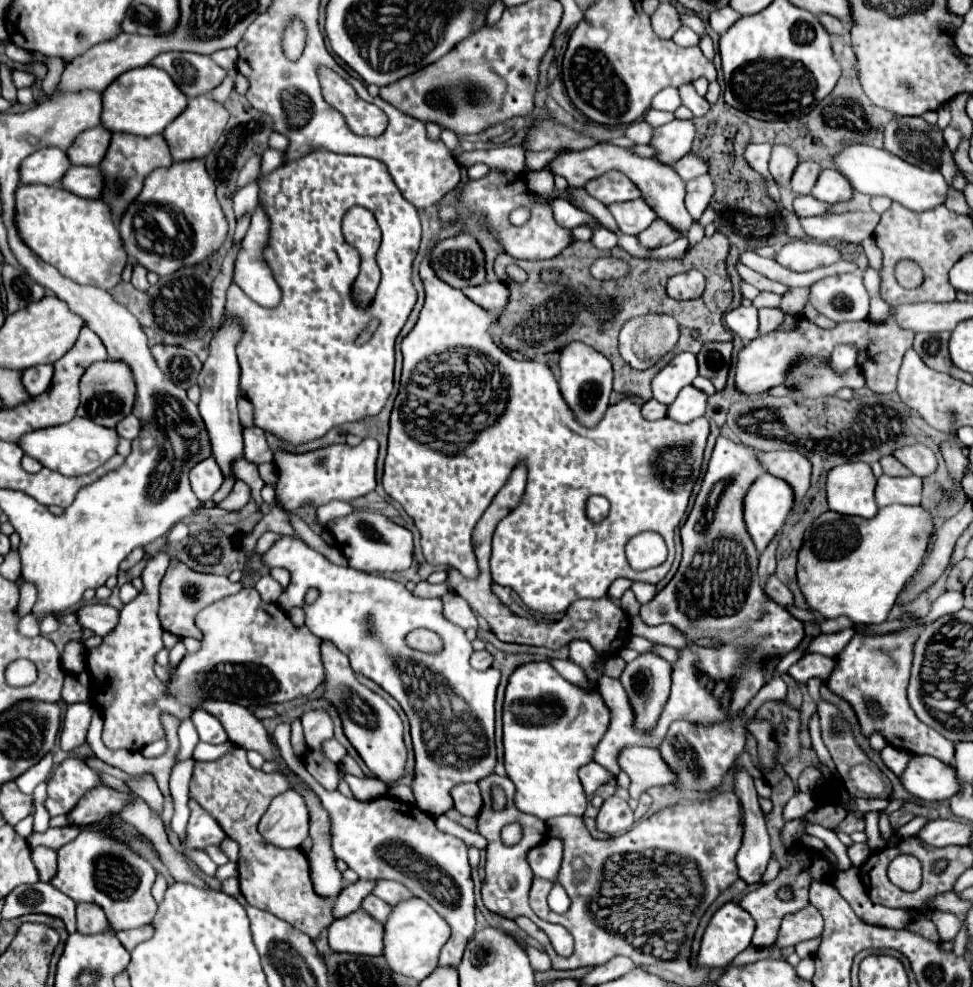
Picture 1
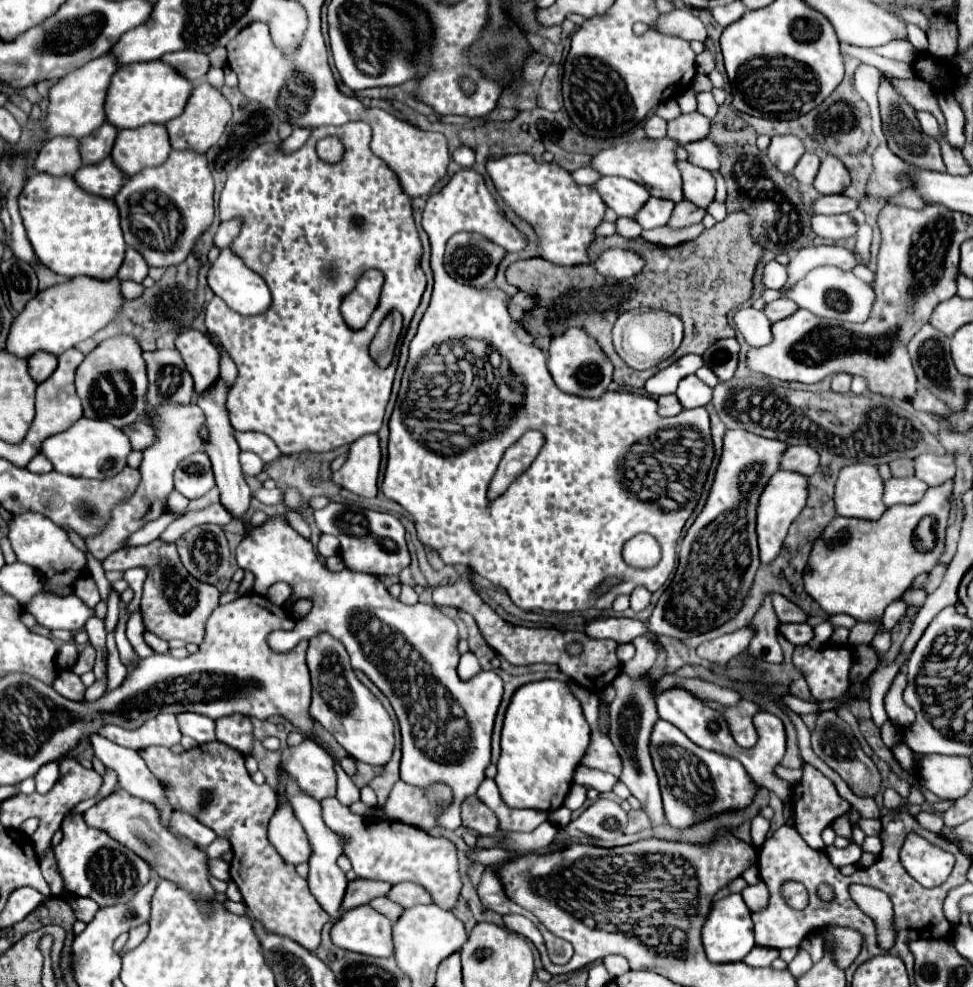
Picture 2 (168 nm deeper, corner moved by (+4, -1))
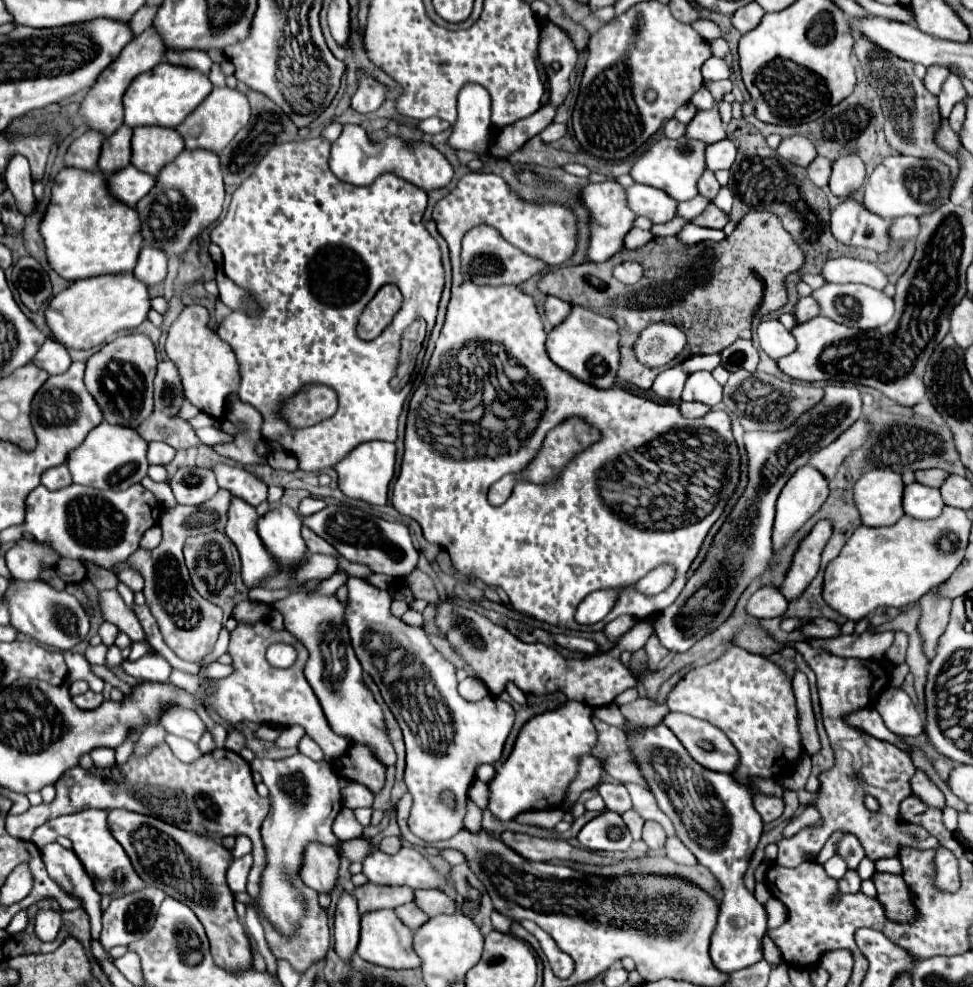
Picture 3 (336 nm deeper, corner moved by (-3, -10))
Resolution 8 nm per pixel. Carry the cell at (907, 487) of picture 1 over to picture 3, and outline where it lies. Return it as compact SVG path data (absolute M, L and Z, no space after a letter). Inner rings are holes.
M909 484L905 488L905 498L903 498L903 508L905 514L913 518L923 518L931 520L941 514L945 502L941 500L941 492L937 488L925 486L925 484Z

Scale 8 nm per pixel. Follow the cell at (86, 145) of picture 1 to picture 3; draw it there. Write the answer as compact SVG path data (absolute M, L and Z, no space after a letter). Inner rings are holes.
M125 124L105 140L101 158L99 158L99 170L107 176L123 170L131 164L131 128Z

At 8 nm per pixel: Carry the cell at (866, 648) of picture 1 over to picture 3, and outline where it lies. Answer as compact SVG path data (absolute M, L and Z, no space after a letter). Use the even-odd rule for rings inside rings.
M901 688L885 690L879 696L875 710L881 714L885 726L897 736L919 736L923 732L919 710Z

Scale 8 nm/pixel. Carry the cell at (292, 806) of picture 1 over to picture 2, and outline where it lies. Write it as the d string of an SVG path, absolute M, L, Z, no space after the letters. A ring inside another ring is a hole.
M286 799L280 801L278 811L272 815L268 823L268 841L274 845L278 855L284 857L288 863L296 865L308 861L310 845L306 833L300 821L294 817L292 805Z

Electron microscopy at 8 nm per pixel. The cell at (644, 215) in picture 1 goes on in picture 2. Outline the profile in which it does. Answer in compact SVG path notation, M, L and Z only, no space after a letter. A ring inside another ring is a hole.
M650 197L650 199L638 209L638 213L636 213L634 217L638 219L638 223L640 223L644 229L656 229L656 227L666 225L666 221L668 221L668 217L670 217L670 213L672 213L672 207L674 207L672 201Z

